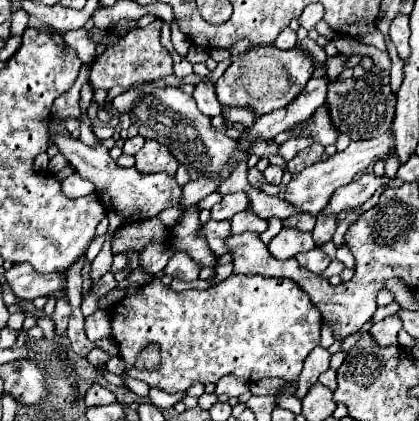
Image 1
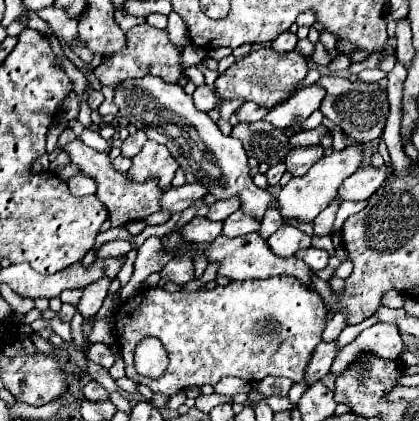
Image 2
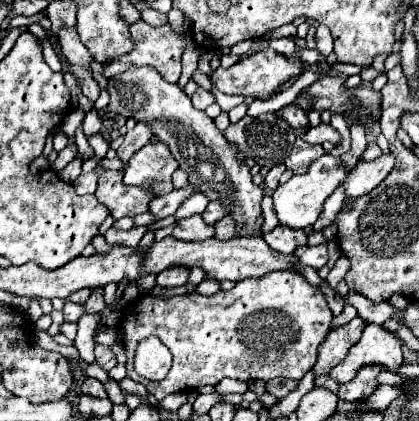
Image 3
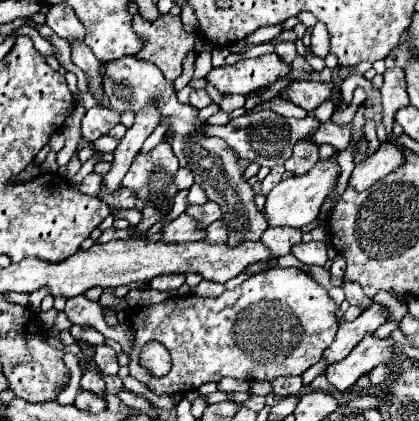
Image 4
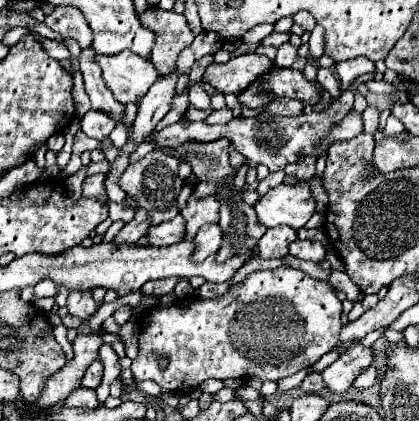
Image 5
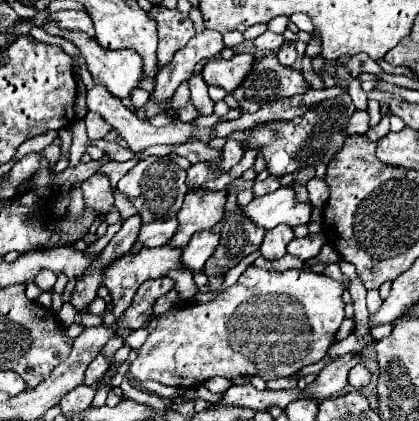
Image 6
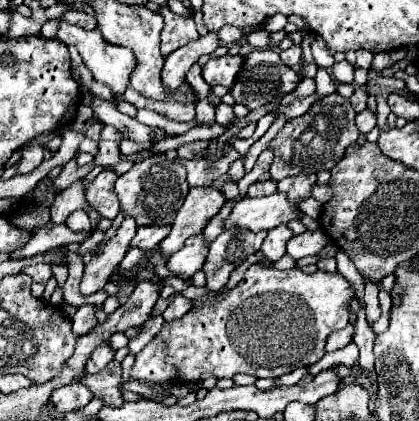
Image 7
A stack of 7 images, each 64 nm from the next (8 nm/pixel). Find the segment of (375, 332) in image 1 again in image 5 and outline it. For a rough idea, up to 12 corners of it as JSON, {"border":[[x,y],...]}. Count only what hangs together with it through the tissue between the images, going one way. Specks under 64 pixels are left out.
{"border":[[352,346],[326,370],[330,392],[344,394],[372,362],[372,348]]}

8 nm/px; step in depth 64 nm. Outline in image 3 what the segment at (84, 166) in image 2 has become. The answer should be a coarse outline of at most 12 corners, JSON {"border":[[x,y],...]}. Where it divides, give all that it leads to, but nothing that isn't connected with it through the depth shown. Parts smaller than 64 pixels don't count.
{"border":[[104,172],[94,196],[114,220],[148,210],[154,198],[122,184],[120,172]]}

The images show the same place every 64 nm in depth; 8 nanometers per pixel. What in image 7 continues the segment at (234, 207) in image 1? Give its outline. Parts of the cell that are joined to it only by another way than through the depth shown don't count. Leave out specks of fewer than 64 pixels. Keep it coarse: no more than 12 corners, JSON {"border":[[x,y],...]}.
{"border":[[216,186],[190,188],[158,252],[172,256],[200,234],[226,198]]}

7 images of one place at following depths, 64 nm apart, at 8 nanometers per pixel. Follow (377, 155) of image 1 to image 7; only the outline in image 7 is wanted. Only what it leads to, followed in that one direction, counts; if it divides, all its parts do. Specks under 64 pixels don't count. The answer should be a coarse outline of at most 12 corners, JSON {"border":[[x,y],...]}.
{"border":[[284,192],[236,202],[224,230],[272,230],[300,212]]}

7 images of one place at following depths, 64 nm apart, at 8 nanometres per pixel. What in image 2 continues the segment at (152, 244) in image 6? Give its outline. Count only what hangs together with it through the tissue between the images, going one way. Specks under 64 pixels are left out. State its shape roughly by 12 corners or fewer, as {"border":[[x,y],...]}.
{"border":[[192,218],[180,228],[188,242],[212,242],[222,222]]}

